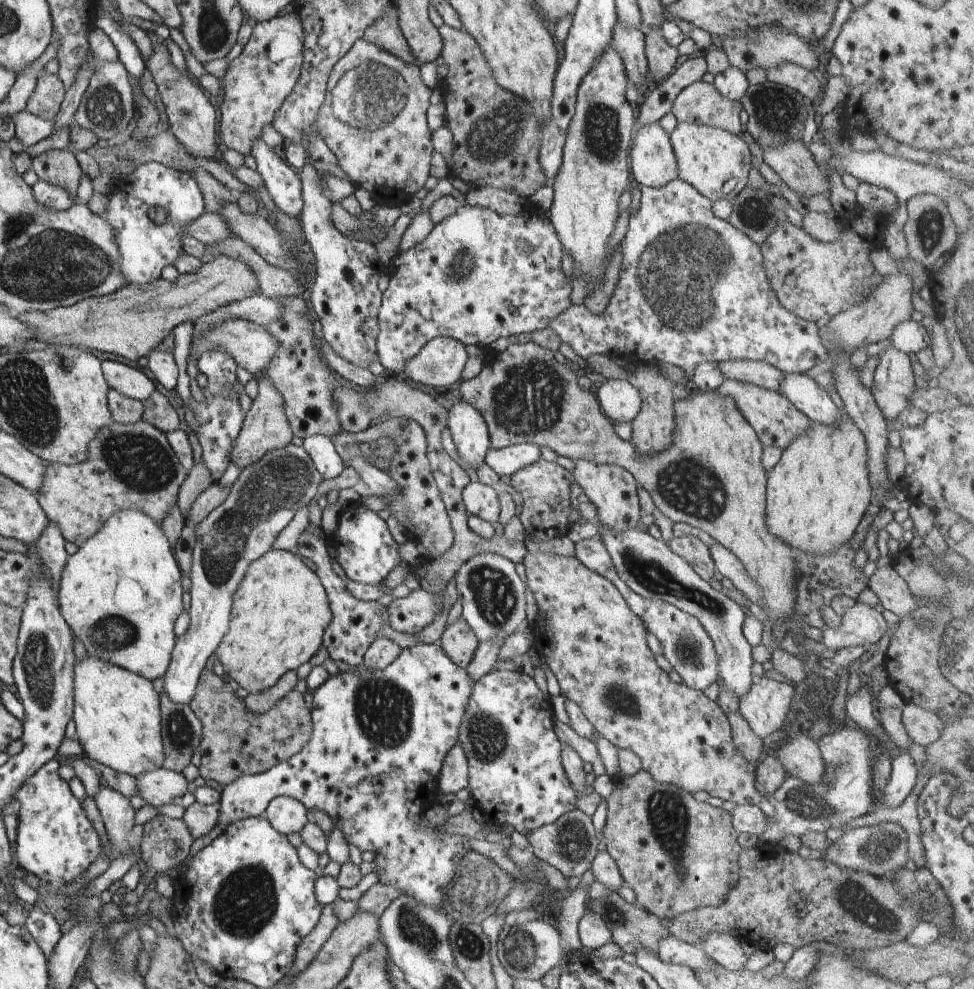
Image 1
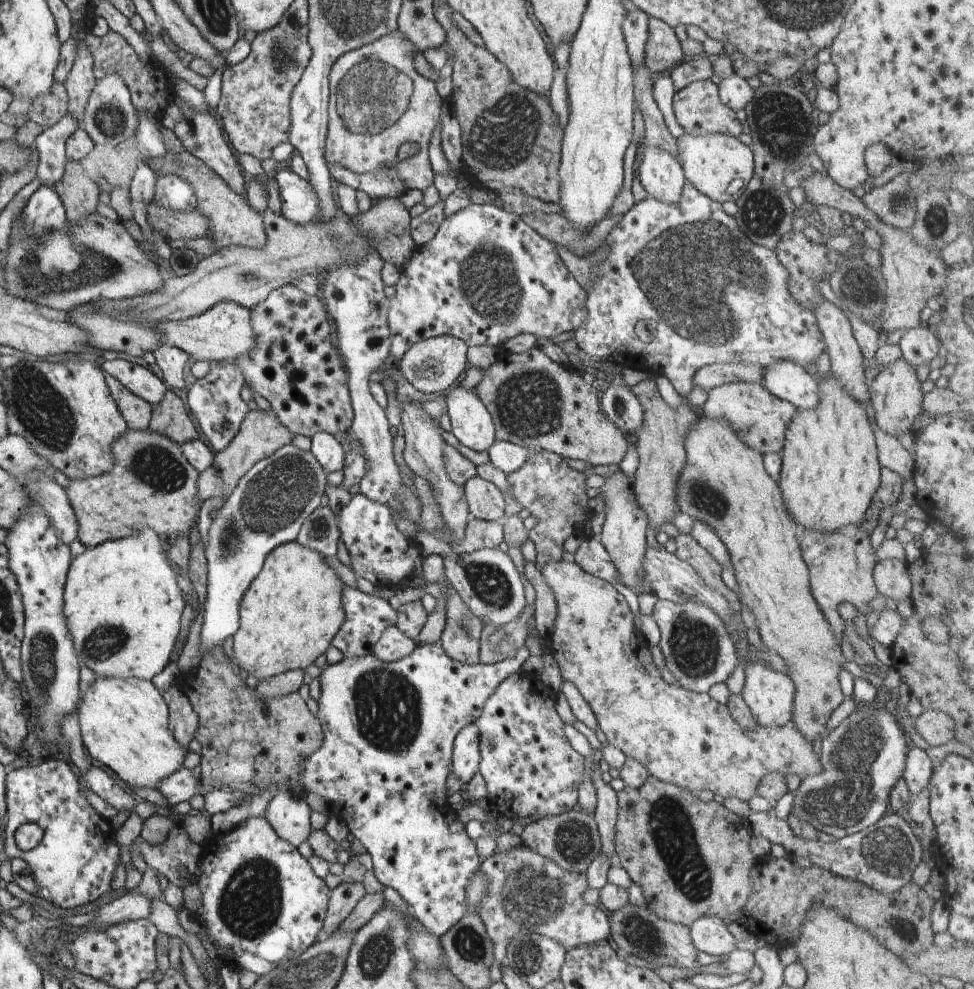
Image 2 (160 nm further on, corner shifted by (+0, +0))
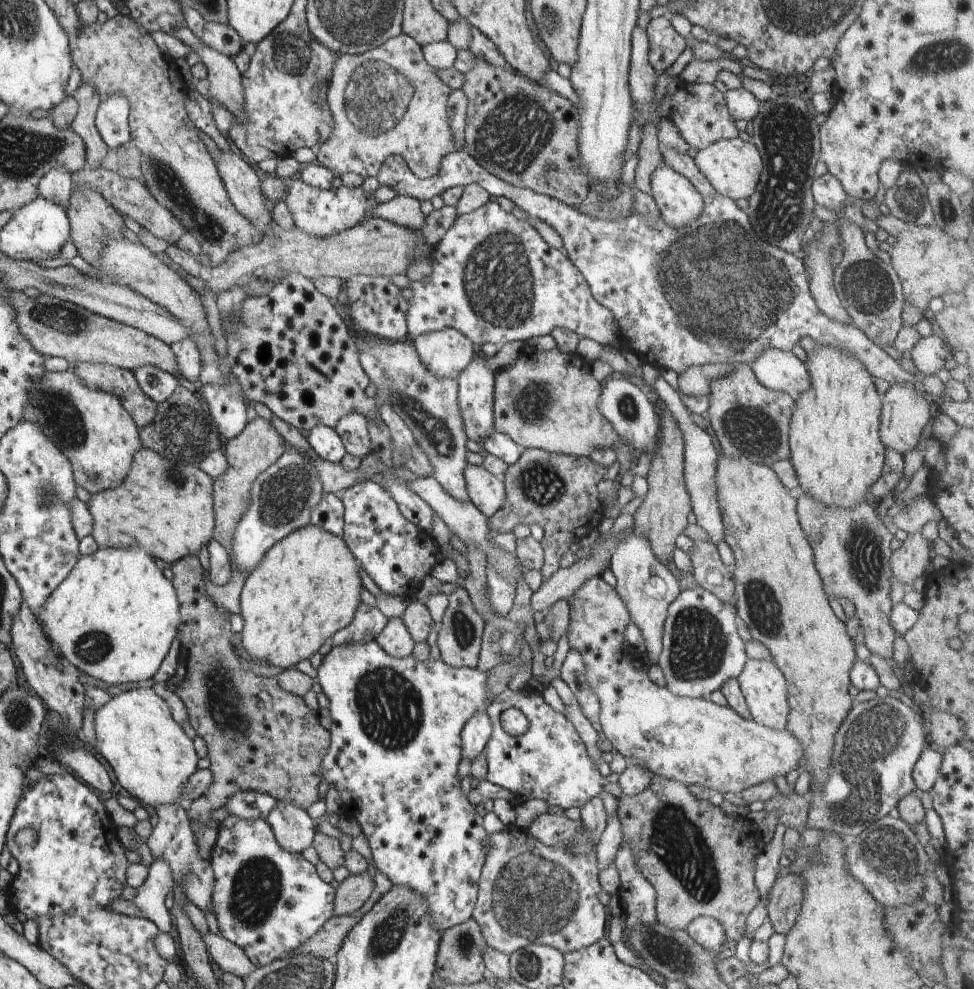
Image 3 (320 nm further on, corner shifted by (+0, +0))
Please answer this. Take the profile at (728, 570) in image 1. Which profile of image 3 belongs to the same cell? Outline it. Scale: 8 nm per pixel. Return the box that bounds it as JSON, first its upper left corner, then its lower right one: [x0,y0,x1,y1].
[654,377,724,546]

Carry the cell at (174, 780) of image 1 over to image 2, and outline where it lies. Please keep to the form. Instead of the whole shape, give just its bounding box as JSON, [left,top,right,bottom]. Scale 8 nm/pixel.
[158,766,200,805]

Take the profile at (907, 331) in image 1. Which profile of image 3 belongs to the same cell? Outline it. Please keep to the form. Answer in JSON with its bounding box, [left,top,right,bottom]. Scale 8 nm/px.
[910,332,949,375]

